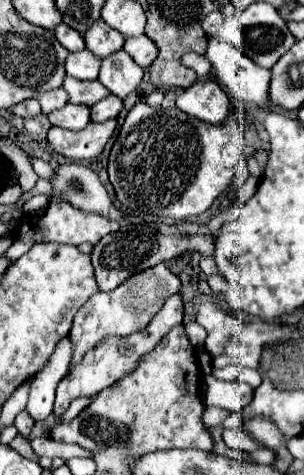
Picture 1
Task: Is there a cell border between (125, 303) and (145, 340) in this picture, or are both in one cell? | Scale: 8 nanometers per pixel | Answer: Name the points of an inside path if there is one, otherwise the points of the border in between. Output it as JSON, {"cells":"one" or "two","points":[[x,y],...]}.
{"cells":"two","points":[[101,342],[104,342],[105,338],[124,338],[132,333],[144,331],[168,299]]}

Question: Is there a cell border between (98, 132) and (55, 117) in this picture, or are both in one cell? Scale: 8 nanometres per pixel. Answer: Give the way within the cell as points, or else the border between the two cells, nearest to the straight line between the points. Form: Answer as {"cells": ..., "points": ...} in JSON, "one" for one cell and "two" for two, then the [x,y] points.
{"cells":"two","points":[[53,126],[71,129],[72,131],[81,131],[91,121]]}

